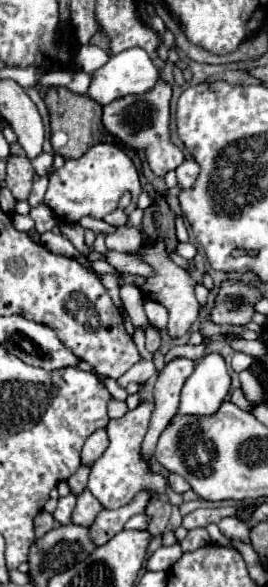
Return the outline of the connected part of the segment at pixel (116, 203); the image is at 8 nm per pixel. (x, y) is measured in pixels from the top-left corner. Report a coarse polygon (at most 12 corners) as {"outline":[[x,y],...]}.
{"outline":[[96,143],[50,177],[62,221],[102,219],[140,179],[114,143]]}

